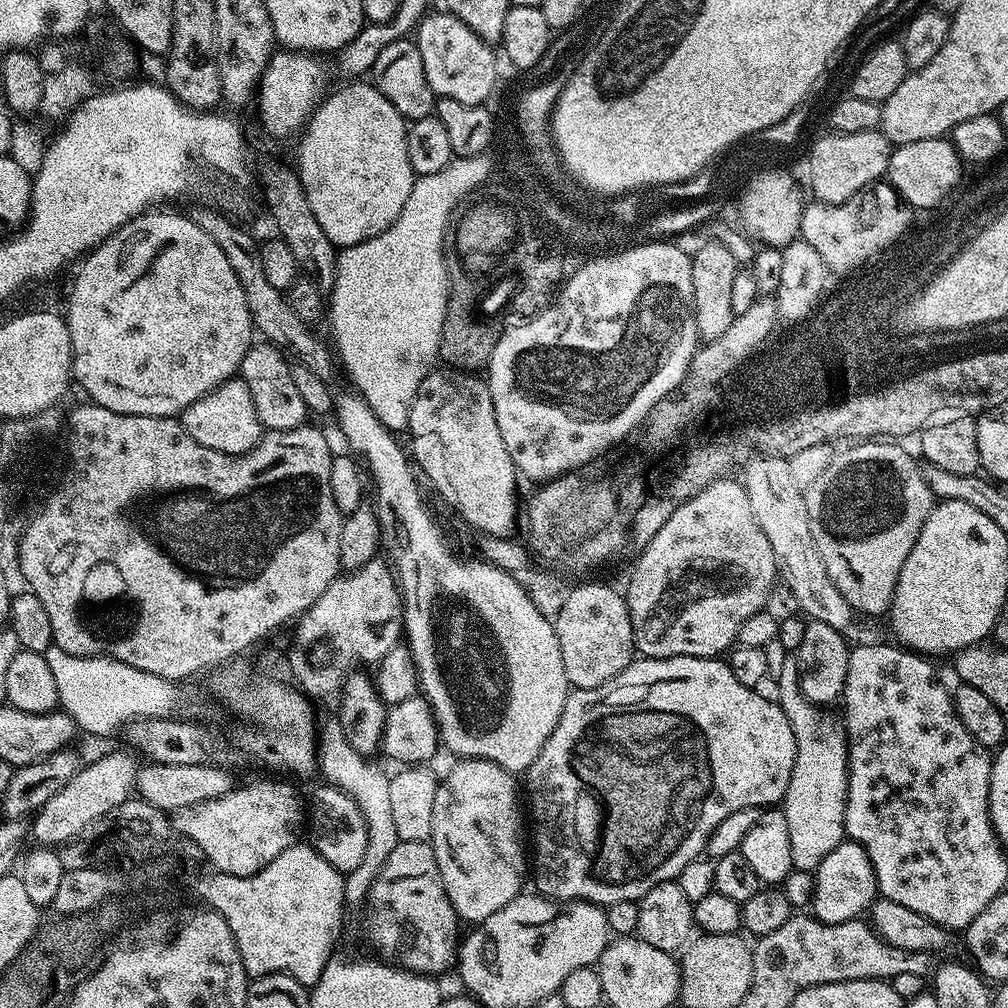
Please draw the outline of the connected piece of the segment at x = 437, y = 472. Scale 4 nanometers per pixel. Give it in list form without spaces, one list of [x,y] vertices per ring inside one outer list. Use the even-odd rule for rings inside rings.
[[[433,370],[418,386],[414,402],[410,406],[407,435],[412,435],[410,456],[423,479],[436,487],[436,492],[465,520],[486,536],[511,537],[516,528],[516,480],[518,473],[502,442],[498,430],[498,418],[494,418],[494,402],[487,379],[463,370]]]

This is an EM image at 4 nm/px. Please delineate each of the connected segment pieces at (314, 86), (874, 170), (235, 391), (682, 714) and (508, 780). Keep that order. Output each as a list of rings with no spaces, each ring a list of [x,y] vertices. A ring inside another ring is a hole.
[[[273,51],[254,97],[254,108],[260,111],[260,124],[270,135],[295,137],[307,125],[329,91],[328,72],[320,60],[323,59],[319,55],[307,52]]]
[[[832,130],[829,133],[829,136],[818,137],[808,152],[808,184],[819,203],[841,204],[887,173],[894,146],[880,130],[864,133]]]
[[[239,378],[222,382],[214,390],[198,398],[198,402],[190,402],[190,406],[179,413],[178,419],[186,434],[194,438],[194,442],[202,442],[202,446],[210,446],[210,450],[231,456],[246,454],[259,442],[262,435],[258,410],[254,410],[254,398],[250,398],[250,389]]]
[[[706,656],[636,658],[626,666],[626,670],[602,686],[569,691],[562,718],[558,718],[558,726],[554,726],[554,734],[546,738],[538,758],[534,758],[526,773],[526,804],[532,807],[532,820],[536,823],[535,891],[550,900],[561,902],[585,900],[601,906],[627,900],[639,902],[654,886],[676,880],[686,865],[701,859],[710,834],[714,834],[714,826],[718,826],[718,822],[723,822],[729,814],[734,814],[734,810],[779,805],[790,786],[796,743],[790,722],[786,722],[786,714],[782,714],[780,705],[775,699],[768,697],[767,700],[762,693],[755,688],[742,686],[723,659]]]
[[[460,758],[455,763],[436,786],[430,843],[442,878],[442,886],[456,915],[464,922],[479,922],[502,910],[502,906],[521,895],[525,887],[524,840],[520,837],[522,796],[521,793],[520,796],[516,793],[517,777],[494,762]]]

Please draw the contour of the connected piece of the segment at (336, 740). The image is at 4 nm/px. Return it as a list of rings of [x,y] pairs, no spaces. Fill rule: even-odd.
[[[336,718],[326,721],[325,724],[323,721],[322,727],[319,729],[316,763],[319,775],[324,775],[323,779],[329,785],[348,794],[358,804],[358,808],[365,818],[366,852],[362,857],[362,862],[359,862],[358,866],[355,866],[354,870],[344,877],[345,905],[363,905],[368,899],[368,891],[374,878],[378,878],[382,866],[386,866],[386,858],[390,858],[394,846],[400,843],[389,801],[390,776],[389,773],[384,773],[378,765],[372,764],[376,762],[367,756],[358,754],[358,750],[354,750],[354,746],[350,746],[350,742],[346,742],[346,734],[342,730],[339,719]]]

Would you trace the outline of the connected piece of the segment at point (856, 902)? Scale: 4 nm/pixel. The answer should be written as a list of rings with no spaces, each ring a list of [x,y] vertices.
[[[843,839],[816,867],[812,877],[814,894],[810,905],[811,915],[827,924],[861,919],[878,899],[876,875],[870,866],[870,858],[858,842]]]

